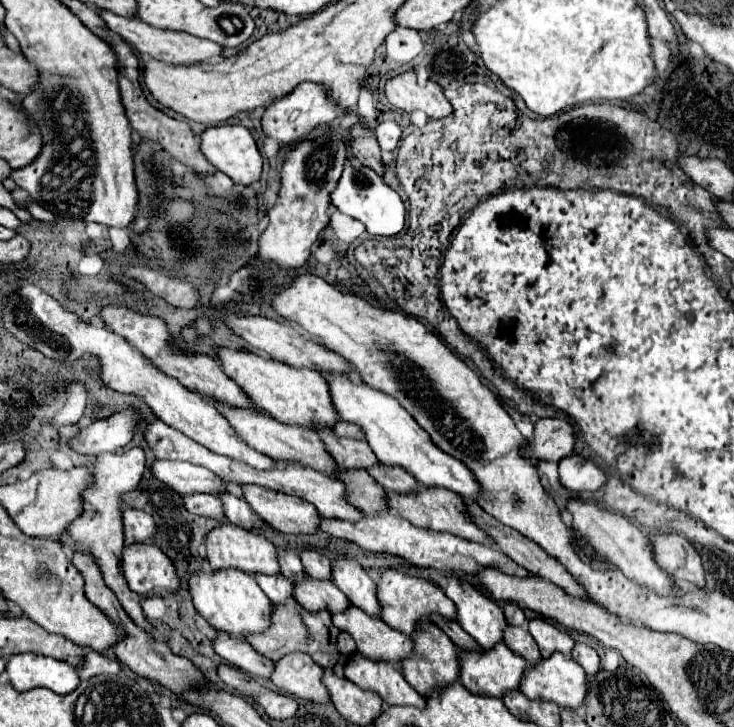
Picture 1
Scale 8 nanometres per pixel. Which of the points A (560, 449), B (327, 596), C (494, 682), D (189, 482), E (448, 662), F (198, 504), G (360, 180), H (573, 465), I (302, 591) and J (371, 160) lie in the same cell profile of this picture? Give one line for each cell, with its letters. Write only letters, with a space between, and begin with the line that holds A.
A
B I
C
D
E
F
G
H
J

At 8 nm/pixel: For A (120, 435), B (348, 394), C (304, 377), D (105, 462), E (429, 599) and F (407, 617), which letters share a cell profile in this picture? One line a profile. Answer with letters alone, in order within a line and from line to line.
A
B
C
D
E F

